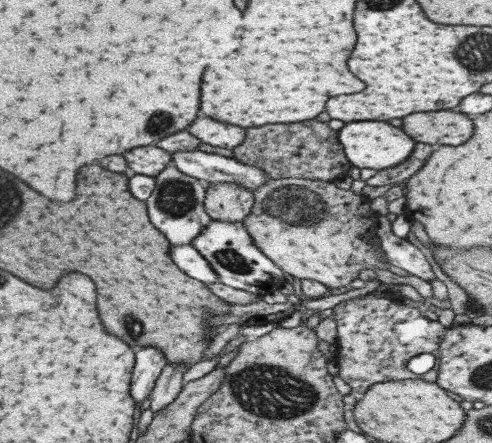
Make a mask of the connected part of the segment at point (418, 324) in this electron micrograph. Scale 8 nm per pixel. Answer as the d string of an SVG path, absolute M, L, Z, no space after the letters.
M367 291L345 296L333 309L333 317L337 325L337 352L334 361L339 368L339 376L352 389L353 394L366 393L368 388L381 382L404 380L406 378L422 378L426 382L434 383L439 373L438 363L427 373L418 375L412 373L408 368L408 362L419 354L432 354L439 359L439 341L442 341L447 328L429 314L429 312L418 305L411 303L406 305L400 302L399 295L395 299L391 297L380 297L368 294Z

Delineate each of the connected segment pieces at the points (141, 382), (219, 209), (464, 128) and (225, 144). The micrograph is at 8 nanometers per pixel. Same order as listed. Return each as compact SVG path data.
M142 348L136 352L136 366L132 374L130 394L138 404L151 396L156 379L167 363L164 354L158 352L158 348Z
M214 183L206 187L204 204L205 211L209 214L208 219L240 223L250 214L255 199L253 191L236 183Z
M416 112L402 118L402 130L414 138L416 142L430 142L430 144L446 144L458 146L464 144L472 132L472 120L460 112Z
M196 118L188 132L204 144L220 148L235 149L246 136L246 130L234 124L222 124L210 118Z

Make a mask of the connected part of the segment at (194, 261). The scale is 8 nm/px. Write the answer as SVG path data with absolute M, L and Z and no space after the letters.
M191 244L171 246L170 258L172 258L174 264L176 264L182 272L186 272L190 278L196 278L196 280L206 285L219 282L214 269L194 246Z

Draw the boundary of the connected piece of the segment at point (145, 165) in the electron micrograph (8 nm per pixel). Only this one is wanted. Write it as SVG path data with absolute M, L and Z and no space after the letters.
M142 146L142 148L134 148L130 152L124 154L128 166L134 170L133 174L143 174L155 177L161 173L166 165L174 162L171 153L158 148L157 146Z

